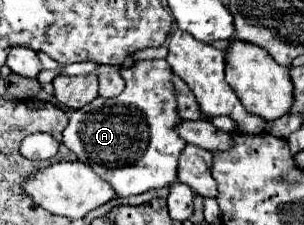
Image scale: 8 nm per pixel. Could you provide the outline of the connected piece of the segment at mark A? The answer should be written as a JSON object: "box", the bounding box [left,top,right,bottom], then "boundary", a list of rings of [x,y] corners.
{"box":[63,59,187,197],"boundary":[[[165,59],[155,61],[139,61],[133,63],[131,69],[121,71],[125,79],[125,91],[119,97],[105,99],[97,97],[89,105],[75,109],[69,117],[69,125],[63,131],[63,143],[77,155],[79,161],[87,163],[99,177],[113,185],[117,197],[133,197],[145,193],[149,189],[161,189],[177,181],[177,157],[181,149],[187,145],[177,133],[175,125],[179,123],[175,91],[171,81],[171,67]]]}

